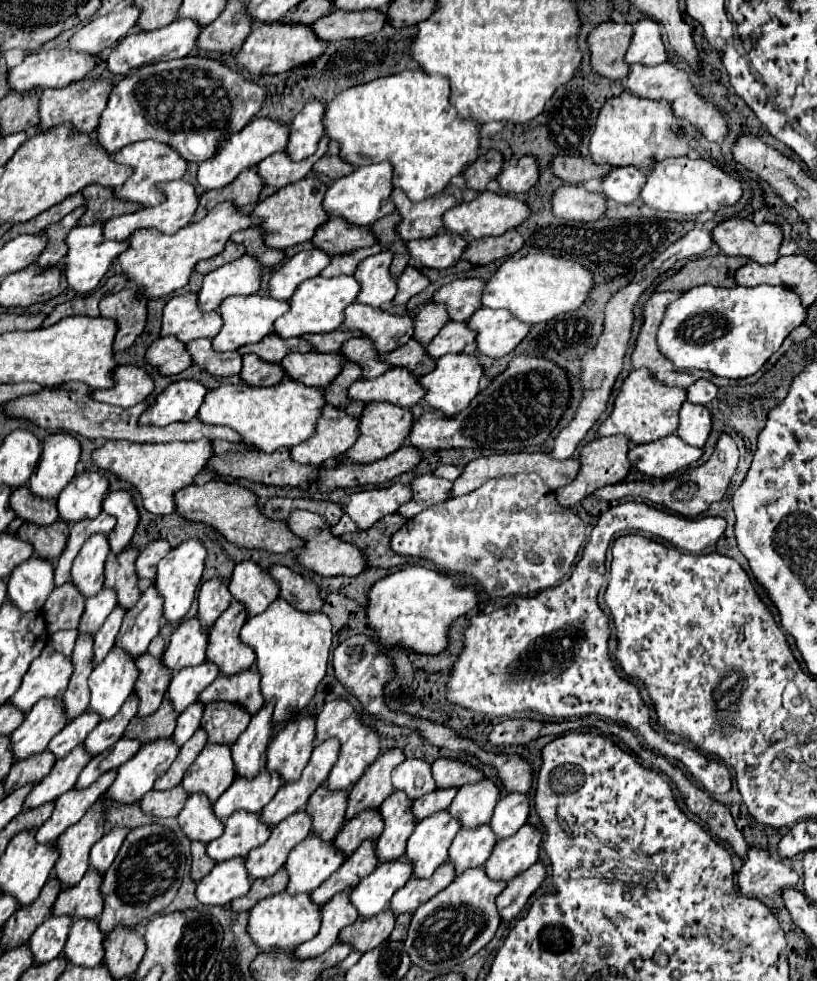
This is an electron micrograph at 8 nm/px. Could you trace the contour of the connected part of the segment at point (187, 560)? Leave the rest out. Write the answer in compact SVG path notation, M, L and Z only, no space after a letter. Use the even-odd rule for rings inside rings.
M190 539L190 541L184 541L180 543L178 547L174 547L160 563L158 563L158 575L156 575L156 587L160 591L160 595L164 597L164 621L180 621L194 597L196 597L196 589L198 589L198 583L202 579L202 571L204 571L204 559L206 559L208 551L204 547L202 541L198 539Z

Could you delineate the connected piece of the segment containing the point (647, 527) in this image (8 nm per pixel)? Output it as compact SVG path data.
M634 501L610 507L600 515L592 529L590 541L570 579L560 583L560 587L544 589L534 597L514 597L506 607L470 619L470 627L464 631L464 651L454 663L448 681L448 701L498 717L534 711L546 719L598 715L614 723L624 723L638 731L646 743L664 757L682 761L704 791L716 797L728 793L732 787L728 765L710 761L682 743L670 743L654 729L650 709L642 701L638 687L630 679L620 677L614 669L614 661L608 653L610 623L598 605L598 591L606 573L606 551L616 535L640 531L660 537L682 551L702 553L716 545L724 529L726 519L722 517L704 515L690 519Z

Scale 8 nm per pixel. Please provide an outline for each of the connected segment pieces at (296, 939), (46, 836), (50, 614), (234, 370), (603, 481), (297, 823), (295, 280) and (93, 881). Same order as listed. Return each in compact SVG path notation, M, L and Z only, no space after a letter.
M280 891L256 903L256 907L250 911L248 933L262 951L268 951L270 947L282 947L292 951L300 943L310 941L320 931L320 925L322 925L322 907L312 901L310 893Z
M116 769L104 773L88 789L70 789L64 795L60 795L60 799L56 799L54 813L36 831L36 839L40 843L50 843L52 839L58 839L70 825L80 821L80 817L96 803L96 799L112 785L114 779L116 779Z
M72 581L54 587L44 603L48 631L54 633L60 629L78 629L80 617L84 613L84 601L84 595L72 585Z
M196 339L186 345L188 353L192 353L194 363L218 377L238 375L242 369L242 355L240 353L218 353L212 349L212 339Z
M612 435L612 437L598 437L594 441L590 441L580 455L582 461L582 469L576 475L576 479L572 483L568 483L566 487L556 491L556 499L562 507L574 507L576 503L580 503L586 495L594 493L596 489L604 487L604 485L614 485L626 479L632 463L628 459L628 449L630 449L630 439L626 435Z
M304 809L280 821L280 825L272 829L270 839L258 849L252 849L252 853L248 853L246 867L250 877L260 879L276 873L288 859L288 853L294 849L294 845L302 841L310 831L312 831L312 817Z
M320 249L300 251L292 259L288 259L270 279L270 297L288 301L298 285L310 277L316 277L322 273L322 269L330 263L332 257L328 257Z
M90 867L76 885L60 891L52 913L72 913L72 919L96 919L104 905L100 885L102 875Z

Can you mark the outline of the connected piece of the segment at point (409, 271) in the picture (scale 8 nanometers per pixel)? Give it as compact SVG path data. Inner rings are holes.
M406 267L404 273L398 277L398 293L394 297L394 305L404 305L412 295L424 291L428 287L430 279L418 271L416 267Z

